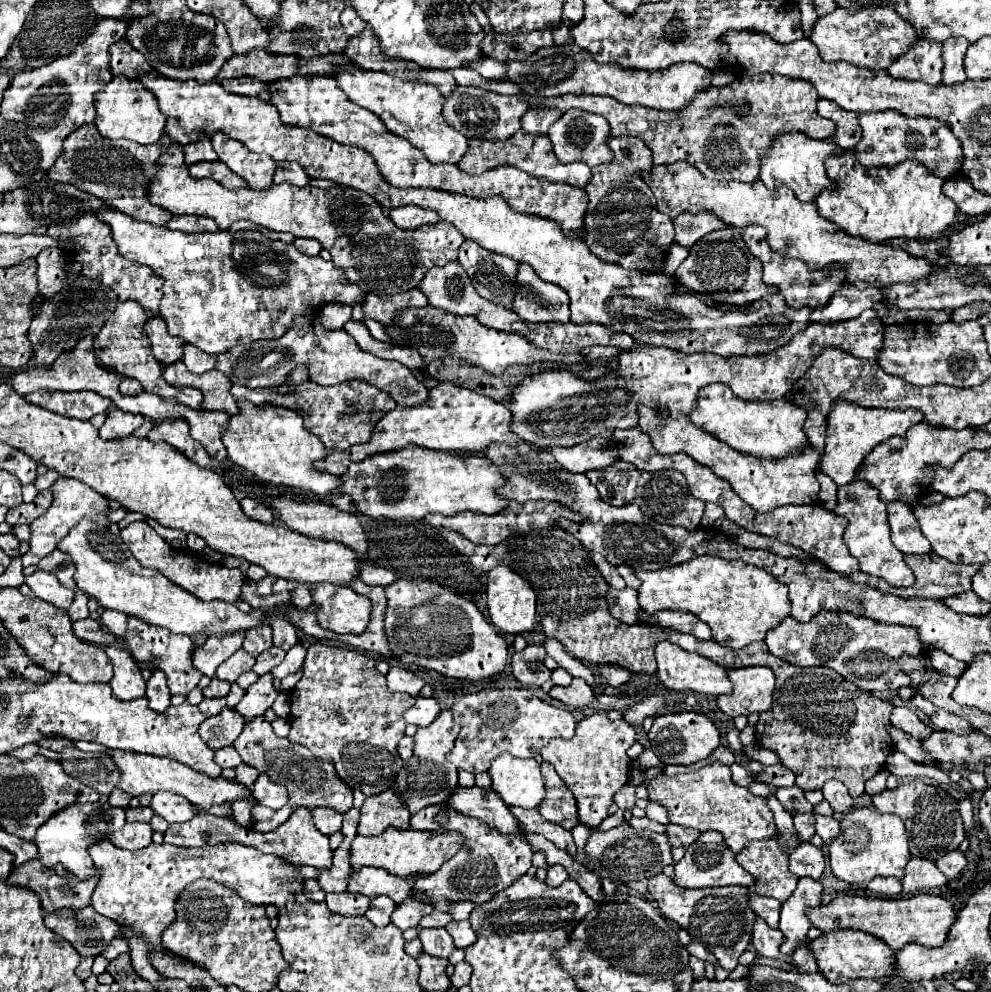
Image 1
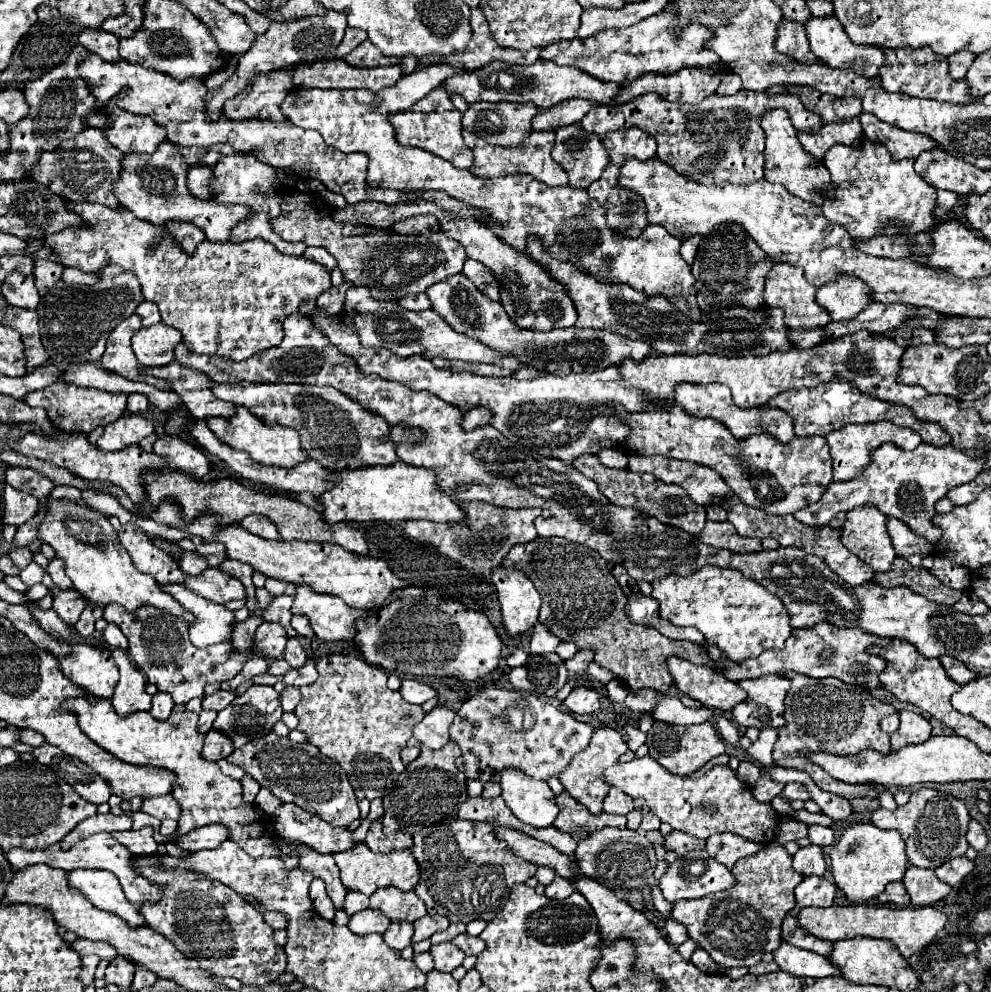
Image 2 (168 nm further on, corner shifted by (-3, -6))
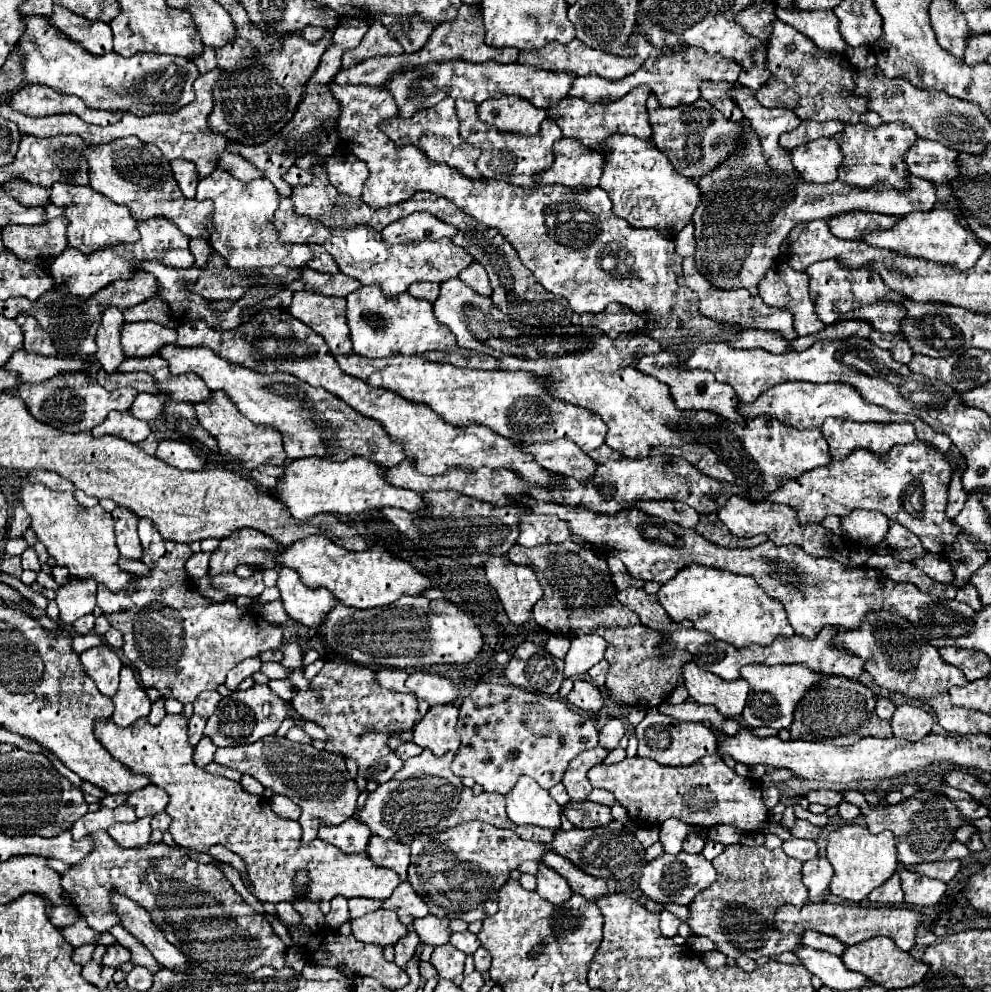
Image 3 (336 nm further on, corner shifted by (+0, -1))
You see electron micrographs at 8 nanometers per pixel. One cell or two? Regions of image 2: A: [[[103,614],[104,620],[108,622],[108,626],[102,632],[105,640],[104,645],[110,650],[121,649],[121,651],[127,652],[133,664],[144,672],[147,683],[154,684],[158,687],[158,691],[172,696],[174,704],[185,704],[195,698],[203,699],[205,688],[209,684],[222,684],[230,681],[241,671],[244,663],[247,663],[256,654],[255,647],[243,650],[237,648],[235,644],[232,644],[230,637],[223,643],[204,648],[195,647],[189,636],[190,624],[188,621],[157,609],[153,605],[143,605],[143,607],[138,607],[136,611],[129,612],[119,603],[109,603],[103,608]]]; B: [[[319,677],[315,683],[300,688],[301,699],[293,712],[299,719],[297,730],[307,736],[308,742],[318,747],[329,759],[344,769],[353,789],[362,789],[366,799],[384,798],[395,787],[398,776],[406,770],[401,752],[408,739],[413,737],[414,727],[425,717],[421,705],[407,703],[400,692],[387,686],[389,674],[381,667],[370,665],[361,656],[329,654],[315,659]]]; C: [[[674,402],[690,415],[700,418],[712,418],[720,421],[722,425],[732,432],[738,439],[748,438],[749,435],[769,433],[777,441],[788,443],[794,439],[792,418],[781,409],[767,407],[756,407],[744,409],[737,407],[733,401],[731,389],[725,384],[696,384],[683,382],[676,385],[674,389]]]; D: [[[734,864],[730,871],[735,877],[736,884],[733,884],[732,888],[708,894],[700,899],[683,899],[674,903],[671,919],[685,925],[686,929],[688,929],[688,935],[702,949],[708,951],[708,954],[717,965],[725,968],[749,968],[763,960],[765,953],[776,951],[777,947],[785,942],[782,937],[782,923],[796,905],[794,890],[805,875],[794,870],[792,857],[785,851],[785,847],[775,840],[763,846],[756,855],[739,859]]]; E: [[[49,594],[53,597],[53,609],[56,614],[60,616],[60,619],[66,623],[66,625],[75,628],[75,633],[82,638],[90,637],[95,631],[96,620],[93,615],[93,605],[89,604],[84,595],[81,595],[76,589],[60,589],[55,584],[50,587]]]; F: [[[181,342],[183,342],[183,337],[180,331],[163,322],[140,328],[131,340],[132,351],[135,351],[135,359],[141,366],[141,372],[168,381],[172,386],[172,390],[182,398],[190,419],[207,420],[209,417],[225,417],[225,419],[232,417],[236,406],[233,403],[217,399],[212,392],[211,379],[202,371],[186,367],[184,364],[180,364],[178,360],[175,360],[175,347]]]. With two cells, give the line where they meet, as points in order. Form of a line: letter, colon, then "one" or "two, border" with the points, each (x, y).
A: two, border (108, 623), (113, 622), (120, 629), (128, 642), (127, 651)
B: one
C: one
D: one
E: two, border (89, 604), (83, 609), (73, 626)
F: two, border (174, 360), (162, 366), (141, 366)

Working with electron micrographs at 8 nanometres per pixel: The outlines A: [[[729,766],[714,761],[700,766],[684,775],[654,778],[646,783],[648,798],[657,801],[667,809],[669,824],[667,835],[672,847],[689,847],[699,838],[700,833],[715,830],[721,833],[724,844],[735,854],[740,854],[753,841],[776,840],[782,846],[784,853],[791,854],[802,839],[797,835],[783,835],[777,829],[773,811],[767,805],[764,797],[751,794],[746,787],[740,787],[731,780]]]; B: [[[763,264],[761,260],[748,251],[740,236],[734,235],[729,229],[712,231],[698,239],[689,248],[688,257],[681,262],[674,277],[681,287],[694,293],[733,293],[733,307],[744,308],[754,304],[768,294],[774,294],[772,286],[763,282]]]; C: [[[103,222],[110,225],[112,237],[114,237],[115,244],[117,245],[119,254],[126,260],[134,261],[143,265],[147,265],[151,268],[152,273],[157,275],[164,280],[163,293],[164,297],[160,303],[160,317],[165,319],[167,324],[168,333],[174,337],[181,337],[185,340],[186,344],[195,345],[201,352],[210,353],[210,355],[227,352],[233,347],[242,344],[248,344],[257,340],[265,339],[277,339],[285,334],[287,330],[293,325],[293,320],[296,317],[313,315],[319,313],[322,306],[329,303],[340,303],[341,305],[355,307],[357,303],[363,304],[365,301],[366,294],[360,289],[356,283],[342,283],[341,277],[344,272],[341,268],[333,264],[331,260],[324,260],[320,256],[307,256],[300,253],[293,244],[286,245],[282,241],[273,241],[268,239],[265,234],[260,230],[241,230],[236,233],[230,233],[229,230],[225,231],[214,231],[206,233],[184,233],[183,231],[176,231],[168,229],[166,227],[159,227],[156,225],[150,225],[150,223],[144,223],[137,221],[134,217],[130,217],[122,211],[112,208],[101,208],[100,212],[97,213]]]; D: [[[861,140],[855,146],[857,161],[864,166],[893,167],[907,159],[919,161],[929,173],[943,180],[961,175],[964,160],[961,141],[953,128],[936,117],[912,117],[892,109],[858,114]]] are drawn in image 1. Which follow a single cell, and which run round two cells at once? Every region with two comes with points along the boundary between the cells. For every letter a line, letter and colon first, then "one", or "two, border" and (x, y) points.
A: two, border (669, 822), (682, 824), (700, 832)
B: one
C: one
D: one

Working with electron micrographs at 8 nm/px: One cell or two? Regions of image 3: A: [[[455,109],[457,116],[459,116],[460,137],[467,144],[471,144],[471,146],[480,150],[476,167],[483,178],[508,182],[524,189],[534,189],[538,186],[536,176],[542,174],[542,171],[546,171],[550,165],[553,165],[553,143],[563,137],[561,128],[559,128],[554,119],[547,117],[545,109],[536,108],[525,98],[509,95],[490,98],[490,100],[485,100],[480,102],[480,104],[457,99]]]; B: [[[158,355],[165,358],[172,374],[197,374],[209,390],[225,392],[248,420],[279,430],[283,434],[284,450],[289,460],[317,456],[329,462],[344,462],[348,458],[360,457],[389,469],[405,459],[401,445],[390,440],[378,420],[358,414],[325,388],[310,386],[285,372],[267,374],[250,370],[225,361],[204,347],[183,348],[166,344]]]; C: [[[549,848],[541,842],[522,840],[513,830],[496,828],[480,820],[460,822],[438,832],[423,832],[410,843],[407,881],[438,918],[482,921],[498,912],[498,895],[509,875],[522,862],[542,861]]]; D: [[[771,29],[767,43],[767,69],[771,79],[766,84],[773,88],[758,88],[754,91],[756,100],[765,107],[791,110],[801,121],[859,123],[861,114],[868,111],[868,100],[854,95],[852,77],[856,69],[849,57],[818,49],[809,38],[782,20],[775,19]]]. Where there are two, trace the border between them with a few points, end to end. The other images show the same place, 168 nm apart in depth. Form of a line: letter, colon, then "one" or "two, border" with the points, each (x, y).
A: two, border (477, 104), (476, 114), (493, 128), (506, 133), (534, 133), (547, 118)
B: one
C: one
D: one

